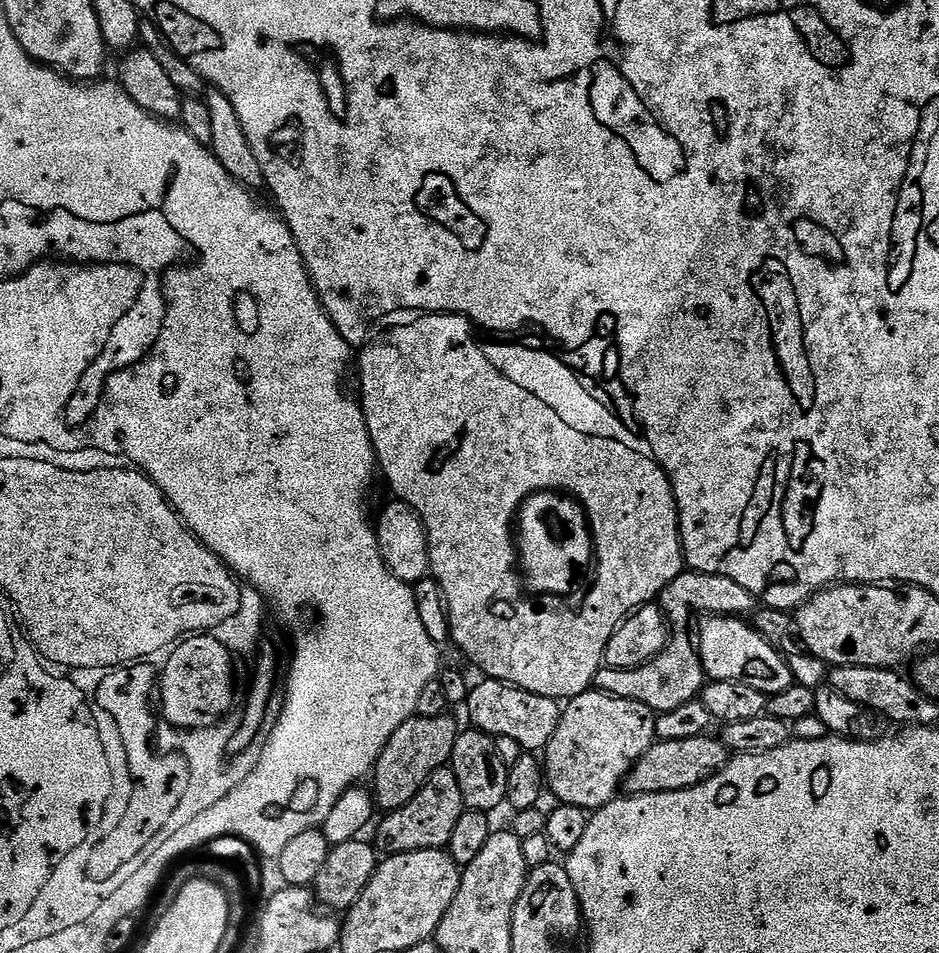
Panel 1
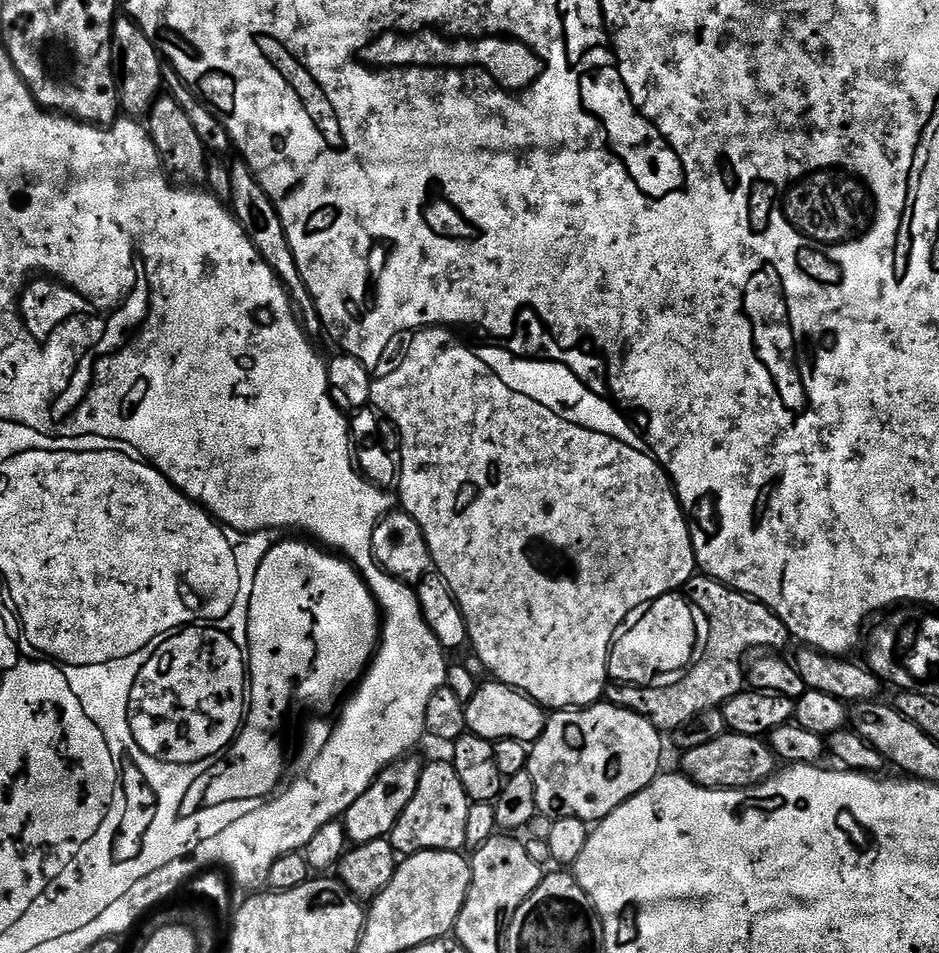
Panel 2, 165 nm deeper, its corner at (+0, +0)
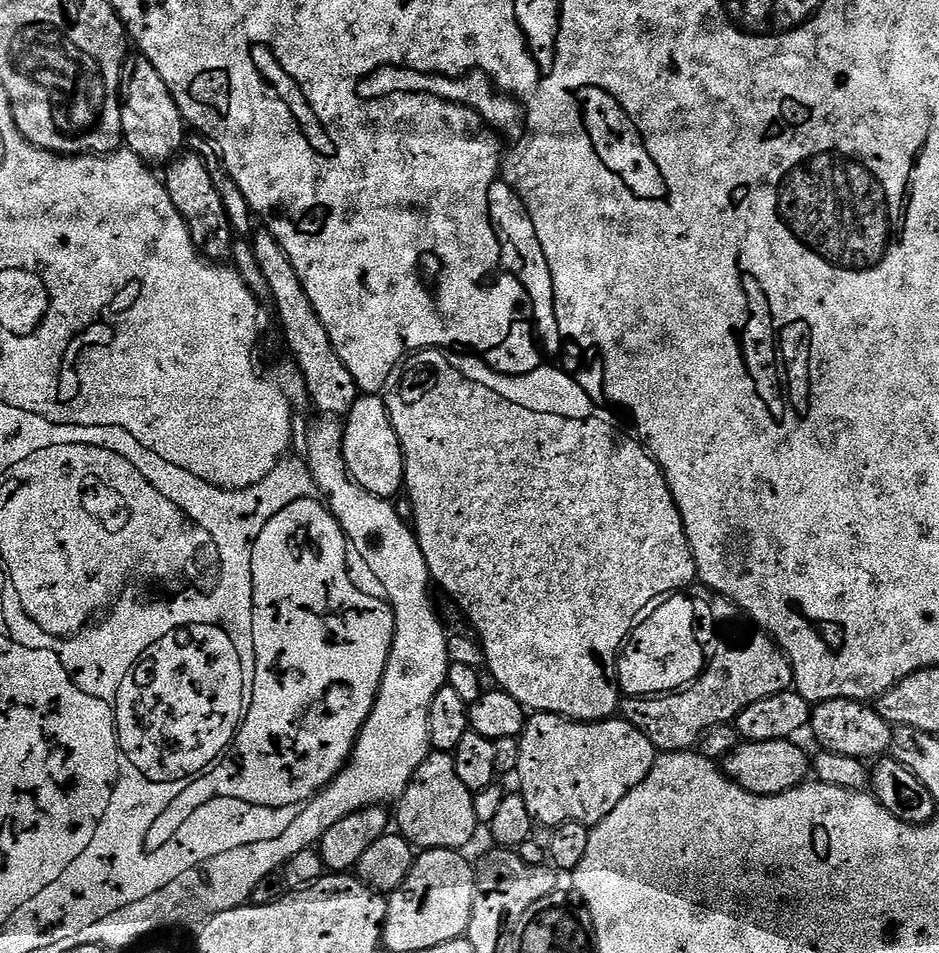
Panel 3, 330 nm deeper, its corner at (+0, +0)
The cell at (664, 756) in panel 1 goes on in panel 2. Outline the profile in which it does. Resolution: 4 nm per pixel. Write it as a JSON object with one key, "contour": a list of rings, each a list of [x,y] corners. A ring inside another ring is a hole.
{"contour":[[[730,731],[714,738],[714,742],[706,742],[706,746],[694,746],[694,750],[683,753],[682,759],[683,775],[703,788],[752,788],[778,771],[776,755],[767,739]]]}

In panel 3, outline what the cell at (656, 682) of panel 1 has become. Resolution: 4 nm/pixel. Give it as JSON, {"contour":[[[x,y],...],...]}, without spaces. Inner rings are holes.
{"contour":[[[703,586],[693,587],[690,595],[697,621],[709,620],[716,635],[716,649],[711,649],[704,673],[695,684],[681,691],[651,698],[629,696],[620,701],[623,719],[642,730],[661,753],[695,749],[700,737],[714,725],[735,721],[746,706],[787,692],[794,684],[792,663],[781,652],[780,645],[753,626],[734,601]]]}

